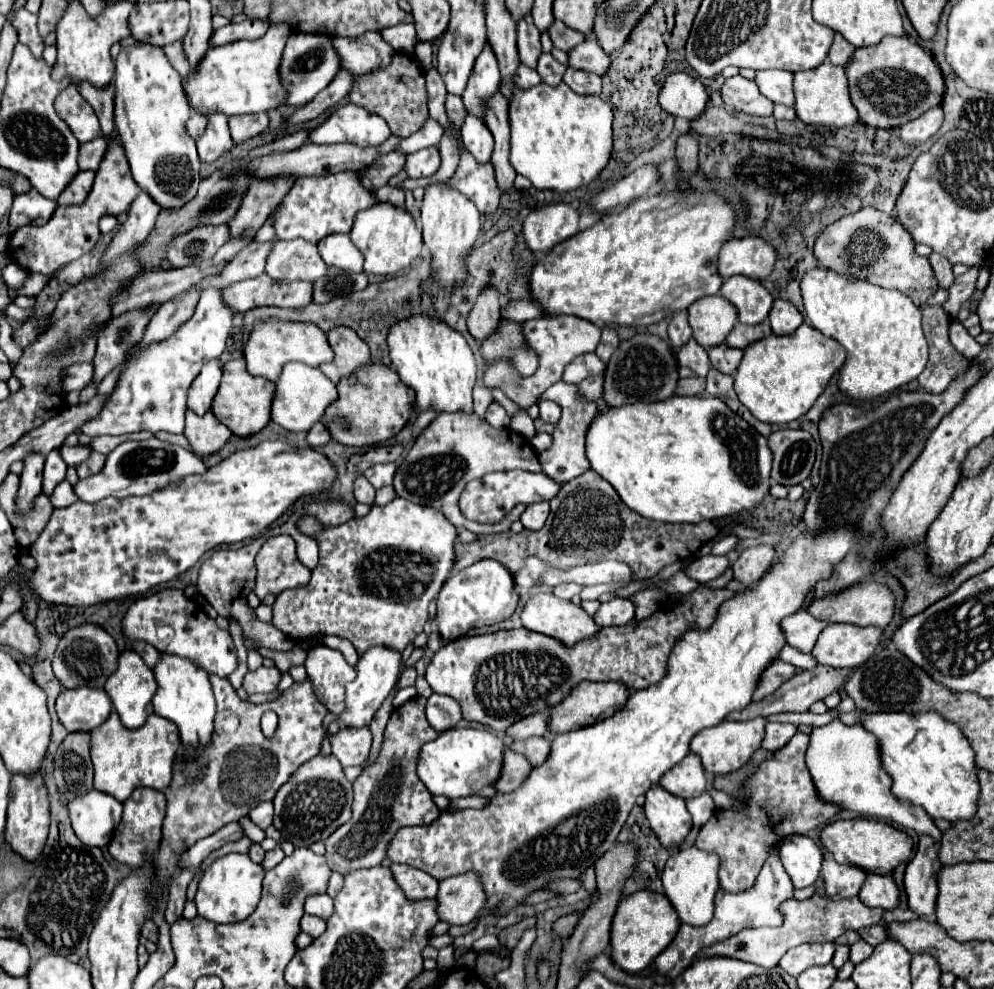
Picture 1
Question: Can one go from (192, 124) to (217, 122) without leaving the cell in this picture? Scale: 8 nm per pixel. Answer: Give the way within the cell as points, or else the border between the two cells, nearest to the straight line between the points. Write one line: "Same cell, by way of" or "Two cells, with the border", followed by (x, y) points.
Two cells, with the border (196, 140), (198, 140), (204, 134), (205, 126), (207, 125), (207, 121), (205, 120), (205, 117), (203, 115)

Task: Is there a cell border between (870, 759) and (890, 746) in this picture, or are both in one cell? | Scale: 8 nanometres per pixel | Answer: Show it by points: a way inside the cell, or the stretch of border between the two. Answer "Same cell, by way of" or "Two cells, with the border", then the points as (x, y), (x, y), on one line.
Two cells, with the border (861, 723), (878, 738), (882, 765), (893, 779), (891, 788), (893, 796), (897, 800), (915, 805), (917, 808), (922, 808), (930, 816)

